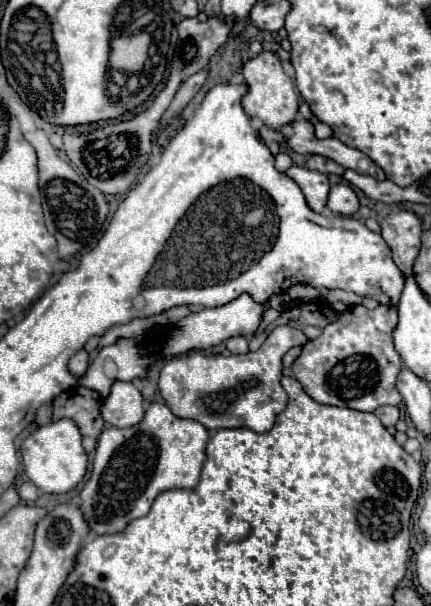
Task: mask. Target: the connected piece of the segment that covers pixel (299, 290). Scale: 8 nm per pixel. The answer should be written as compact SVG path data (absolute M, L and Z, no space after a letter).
M295 284L287 290L287 296L293 300L293 302L307 302L311 298L321 298L321 292L309 284Z

